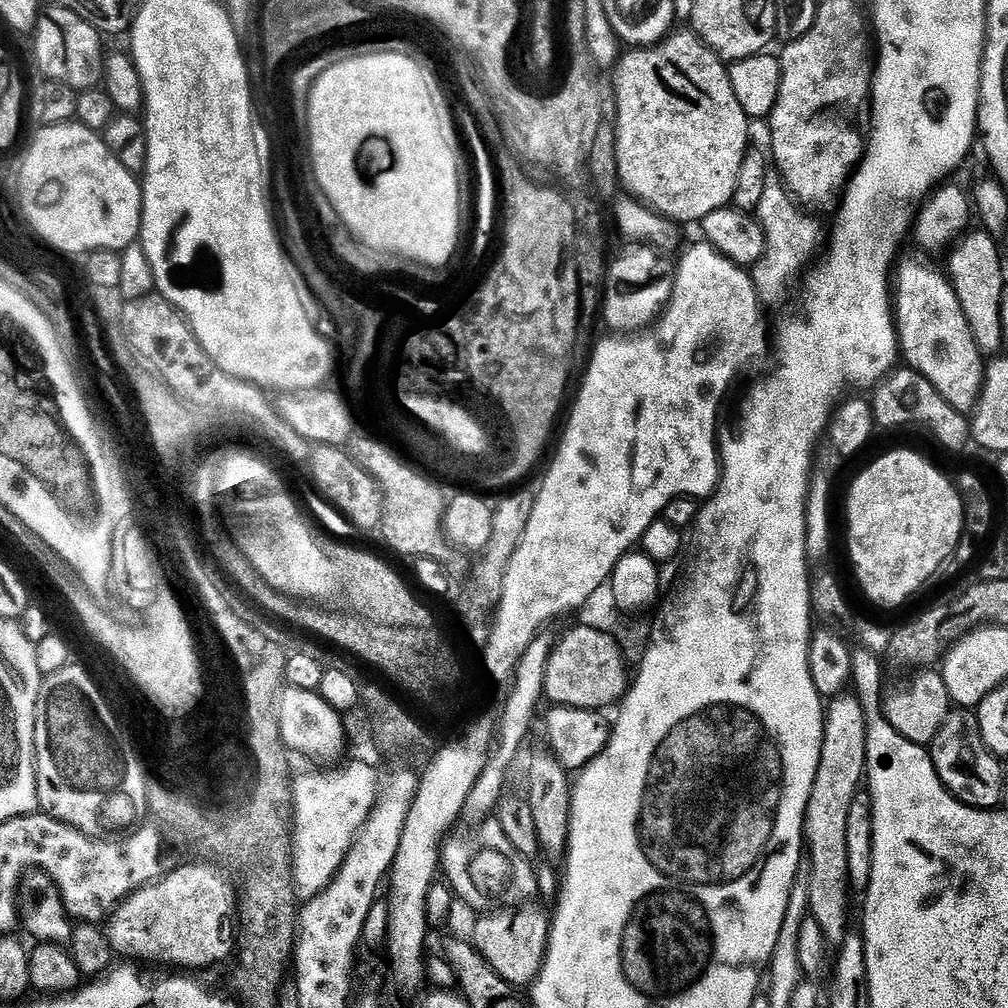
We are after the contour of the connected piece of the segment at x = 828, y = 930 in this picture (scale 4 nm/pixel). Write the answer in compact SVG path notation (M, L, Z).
M840 693L827 705L824 720L823 746L820 751L814 786L807 800L804 815L804 838L806 854L810 856L809 915L814 918L822 932L825 947L838 948L847 935L848 892L850 893L849 854L847 853L846 827L850 807L861 789L867 764L866 734L868 726L856 695Z

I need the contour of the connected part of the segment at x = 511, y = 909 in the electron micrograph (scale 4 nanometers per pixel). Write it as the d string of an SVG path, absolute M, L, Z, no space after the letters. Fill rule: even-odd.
M540 902L500 906L481 915L474 927L472 943L482 954L482 958L486 958L486 962L490 962L490 966L494 966L494 970L513 989L527 989L535 984L536 975L544 965L544 956L548 952L550 912L543 907L545 905Z

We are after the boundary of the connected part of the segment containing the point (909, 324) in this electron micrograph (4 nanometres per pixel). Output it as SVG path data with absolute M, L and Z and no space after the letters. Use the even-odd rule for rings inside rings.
M924 256L899 257L894 268L894 319L898 333L898 348L906 359L907 367L921 372L954 406L954 410L965 414L975 409L980 392L984 389L984 373L986 371L986 360L979 346L974 342L974 334L970 330L970 322L966 320L966 314L962 310L962 302L958 300L958 294L954 290L951 279L943 271L940 272Z

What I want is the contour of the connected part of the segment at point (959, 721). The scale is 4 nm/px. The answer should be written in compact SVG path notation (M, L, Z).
M953 707L948 713L942 730L932 739L930 755L934 770L944 788L968 808L996 810L1004 799L1004 768L1001 757L995 756L986 746L980 729L980 718L975 711Z

